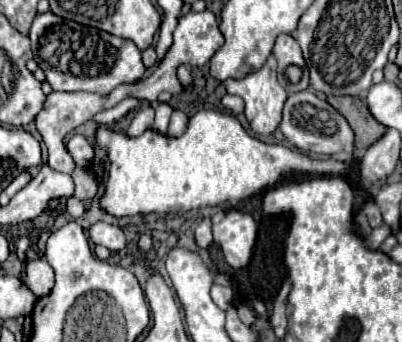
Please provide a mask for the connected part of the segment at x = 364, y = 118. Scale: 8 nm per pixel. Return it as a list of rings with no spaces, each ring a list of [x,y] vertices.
[[[329,97],[327,99],[351,125],[353,133],[355,133],[355,147],[357,149],[367,149],[369,145],[373,145],[375,141],[379,141],[385,135],[385,127],[379,125],[363,99],[359,97]]]

